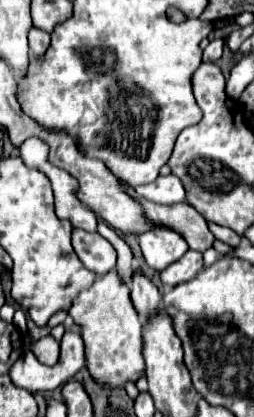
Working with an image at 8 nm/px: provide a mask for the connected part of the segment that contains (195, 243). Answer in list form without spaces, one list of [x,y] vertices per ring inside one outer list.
[[[136,196],[136,198],[142,200],[142,204],[146,208],[146,216],[152,222],[166,224],[166,226],[174,228],[176,232],[180,232],[192,250],[206,252],[208,248],[214,246],[214,240],[216,240],[214,234],[208,230],[206,220],[190,204],[180,202],[180,204],[172,204],[172,206],[160,206],[160,204],[152,204],[140,196]]]

